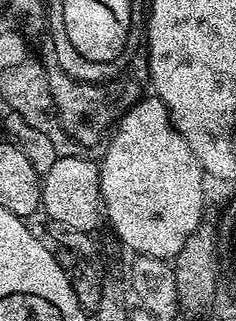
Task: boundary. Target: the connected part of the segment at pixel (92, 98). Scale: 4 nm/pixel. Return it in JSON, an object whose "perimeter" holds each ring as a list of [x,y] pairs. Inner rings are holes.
{"perimeter":[[[141,47],[134,48],[132,51],[134,51],[131,59],[133,75],[125,79],[119,77],[105,84],[75,81],[56,65],[48,70],[48,85],[51,89],[52,103],[56,107],[60,123],[67,135],[83,149],[89,149],[97,144],[103,133],[106,130],[107,133],[112,125],[120,120],[125,110],[128,110],[140,96],[139,83],[144,84],[149,75],[148,52]]]}

